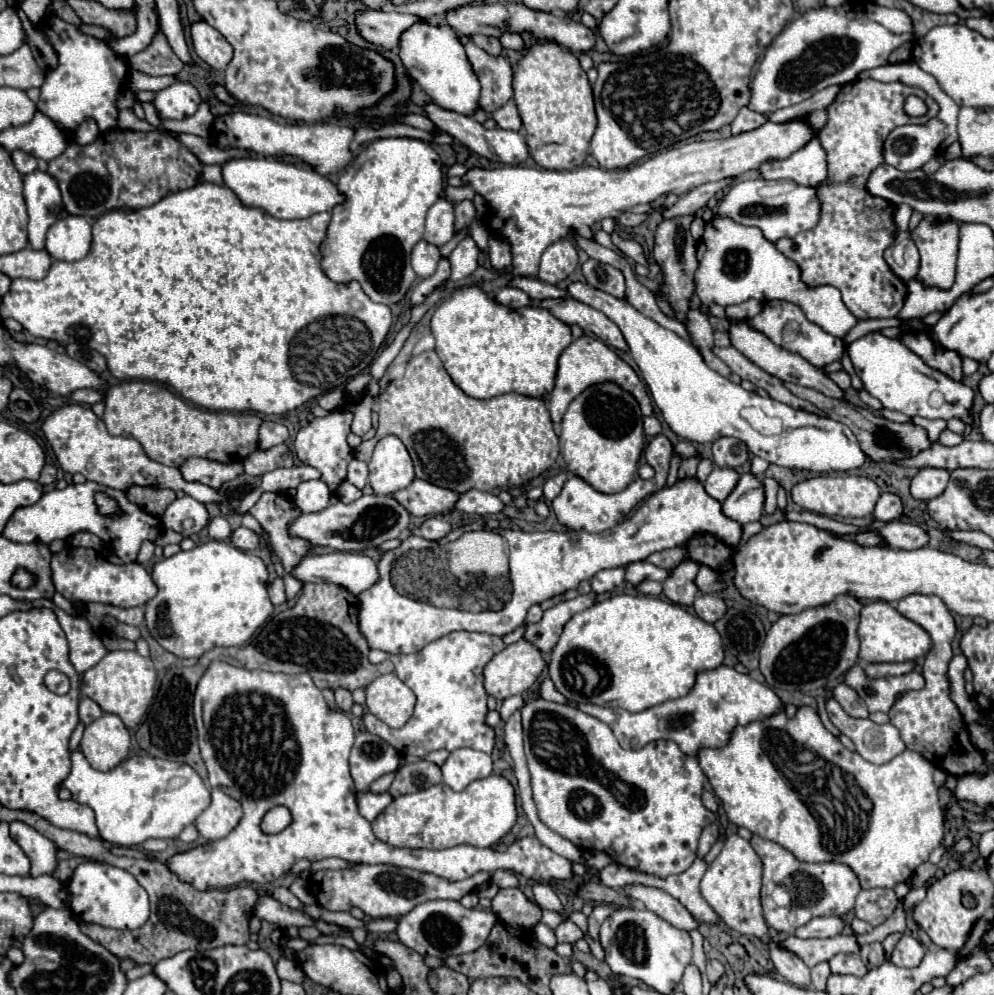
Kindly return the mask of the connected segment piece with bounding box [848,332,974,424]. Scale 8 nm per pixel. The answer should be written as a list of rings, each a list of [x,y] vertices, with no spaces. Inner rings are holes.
[[[872,332],[862,336],[860,340],[852,342],[848,346],[848,354],[854,366],[854,372],[862,380],[864,390],[878,398],[886,410],[898,410],[902,414],[912,416],[924,416],[924,418],[960,418],[962,422],[972,422],[972,400],[974,392],[964,386],[962,382],[954,382],[942,372],[930,368],[922,358],[918,358],[912,350],[908,350],[902,342],[894,338],[886,338],[880,332]],[[934,392],[940,392],[944,396],[944,404],[934,406],[930,404],[930,398]]]

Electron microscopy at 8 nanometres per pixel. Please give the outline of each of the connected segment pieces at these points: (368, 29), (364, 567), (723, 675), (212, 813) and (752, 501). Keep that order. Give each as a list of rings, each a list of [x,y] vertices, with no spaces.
[[[366,10],[356,14],[356,26],[362,38],[386,50],[396,50],[400,46],[402,32],[416,22],[418,22],[418,16],[398,14],[398,12]]]
[[[315,547],[310,555],[304,556],[304,560],[300,560],[300,564],[296,564],[296,568],[292,568],[292,576],[304,584],[334,582],[338,586],[348,588],[352,594],[360,594],[378,582],[378,570],[376,570],[376,562],[372,558],[362,556],[358,552],[340,552],[322,547]]]
[[[724,664],[714,670],[698,672],[694,688],[686,696],[678,700],[668,700],[638,714],[632,714],[622,708],[606,708],[576,702],[570,704],[608,724],[614,736],[618,738],[620,746],[626,750],[640,750],[652,740],[674,740],[680,746],[680,750],[688,756],[696,756],[702,748],[722,748],[730,740],[730,734],[736,726],[746,726],[750,722],[764,720],[786,708],[770,686],[760,684],[748,674],[740,674]]]
[[[212,788],[210,806],[196,818],[196,828],[206,840],[220,840],[232,832],[242,818],[242,806],[218,788]]]
[[[742,474],[736,488],[722,502],[722,512],[738,524],[760,520],[764,508],[764,486],[752,474]]]

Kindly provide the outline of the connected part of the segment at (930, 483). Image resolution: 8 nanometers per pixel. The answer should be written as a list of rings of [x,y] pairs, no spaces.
[[[912,478],[910,494],[916,500],[932,500],[944,492],[948,478]]]

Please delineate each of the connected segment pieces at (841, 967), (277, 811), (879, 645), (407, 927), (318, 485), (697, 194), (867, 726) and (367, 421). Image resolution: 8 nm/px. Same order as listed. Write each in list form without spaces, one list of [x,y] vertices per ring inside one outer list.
[[[840,954],[840,956],[834,956],[830,960],[830,968],[834,974],[854,974],[854,976],[864,976],[868,970],[866,966],[862,964],[860,956],[858,954]]]
[[[276,806],[276,808],[272,808],[266,816],[264,816],[264,820],[262,820],[262,830],[266,832],[266,834],[278,834],[280,830],[284,830],[288,824],[290,824],[290,812],[288,812],[288,808],[284,808],[284,806]]]
[[[870,602],[860,612],[860,654],[858,658],[864,662],[906,662],[924,656],[930,650],[930,636],[924,628],[902,616],[888,602]]]
[[[430,900],[418,904],[412,912],[398,920],[398,938],[402,944],[412,948],[422,956],[448,958],[454,954],[468,954],[480,948],[492,930],[492,924],[498,924],[498,916],[492,910],[468,910],[456,900]]]
[[[322,480],[302,482],[296,490],[298,490],[298,494],[296,494],[294,504],[302,512],[320,512],[320,510],[328,508],[330,502],[332,502],[330,488]]]
[[[728,178],[728,180],[718,180],[718,182],[708,182],[708,184],[702,184],[694,190],[690,190],[688,194],[684,194],[674,206],[670,206],[666,212],[664,212],[664,218],[674,218],[674,216],[684,216],[684,214],[694,214],[698,212],[700,208],[704,208],[708,204],[708,200],[722,188],[730,186],[734,182],[734,178]]]
[[[834,698],[826,702],[826,712],[832,724],[854,742],[856,752],[872,764],[886,764],[906,750],[906,746],[900,744],[900,734],[892,724],[874,724],[868,718],[852,718]]]
[[[364,396],[354,410],[354,420],[352,420],[352,432],[358,436],[364,436],[372,428],[372,408],[374,408],[374,398]]]

